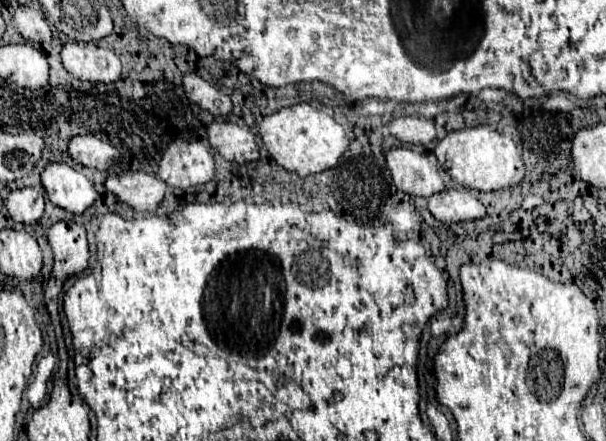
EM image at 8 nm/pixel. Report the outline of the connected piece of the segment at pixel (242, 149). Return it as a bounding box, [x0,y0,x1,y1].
[207,121,259,163]

